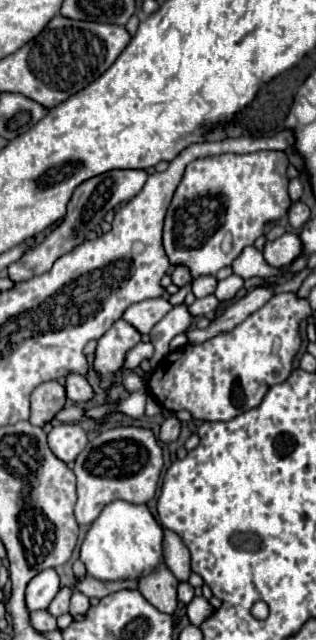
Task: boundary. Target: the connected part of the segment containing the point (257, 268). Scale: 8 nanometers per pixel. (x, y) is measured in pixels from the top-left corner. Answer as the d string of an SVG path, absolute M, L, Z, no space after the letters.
M250 245L250 247L246 247L234 261L232 261L232 271L236 273L236 275L240 275L242 279L250 279L250 277L272 277L272 275L282 275L278 269L274 269L274 267L270 267L266 261L264 261L264 257L262 257L262 253L254 247L254 245Z

